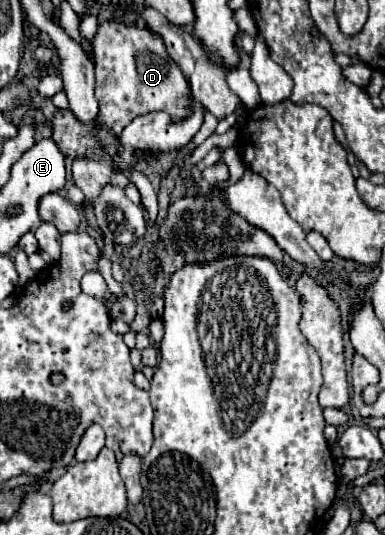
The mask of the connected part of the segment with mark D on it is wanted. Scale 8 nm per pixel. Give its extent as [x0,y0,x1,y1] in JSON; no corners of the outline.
[90,18,194,136]

